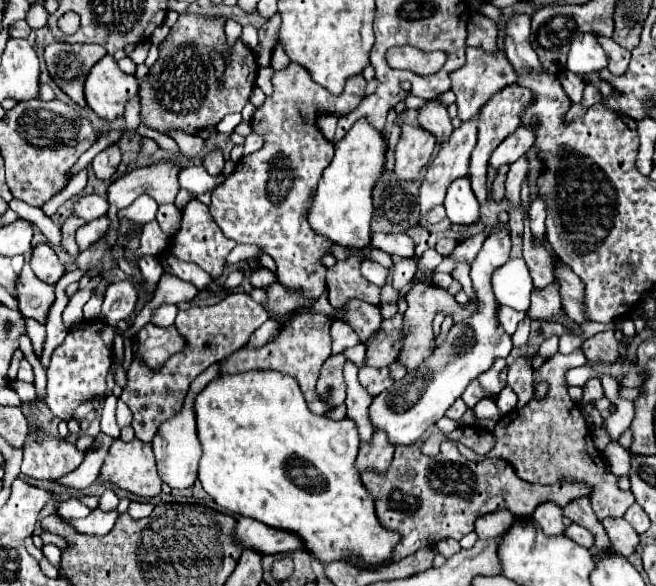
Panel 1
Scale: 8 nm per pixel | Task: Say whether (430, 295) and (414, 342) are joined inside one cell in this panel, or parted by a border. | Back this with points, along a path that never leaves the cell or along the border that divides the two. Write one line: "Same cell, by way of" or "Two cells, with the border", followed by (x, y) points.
Same cell, by way of (425, 320)

